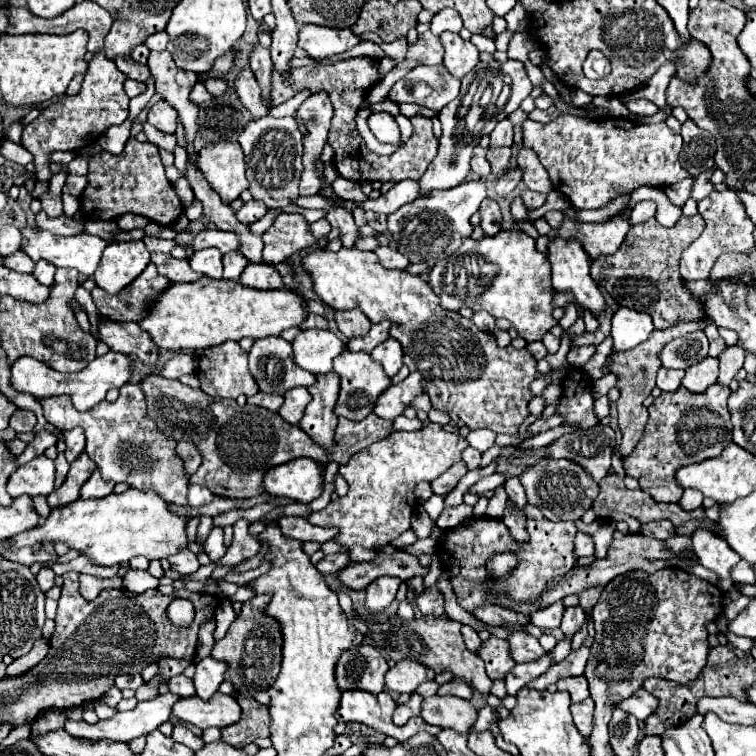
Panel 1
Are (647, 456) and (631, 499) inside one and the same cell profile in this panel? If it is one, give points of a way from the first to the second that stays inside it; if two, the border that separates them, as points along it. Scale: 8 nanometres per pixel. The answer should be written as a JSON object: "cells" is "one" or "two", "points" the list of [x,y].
{"cells":"two","points":[[640,489],[643,490],[643,492],[646,492],[649,496],[651,496],[653,500],[656,500],[658,503],[679,503]]}

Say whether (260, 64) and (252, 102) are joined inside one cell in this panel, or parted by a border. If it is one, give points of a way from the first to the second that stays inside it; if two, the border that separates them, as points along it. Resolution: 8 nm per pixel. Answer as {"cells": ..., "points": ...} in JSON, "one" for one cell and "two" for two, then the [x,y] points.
{"cells":"two","points":[[249,63],[251,65],[251,70],[256,74],[257,80],[261,85],[263,102],[266,105],[268,105]]}

